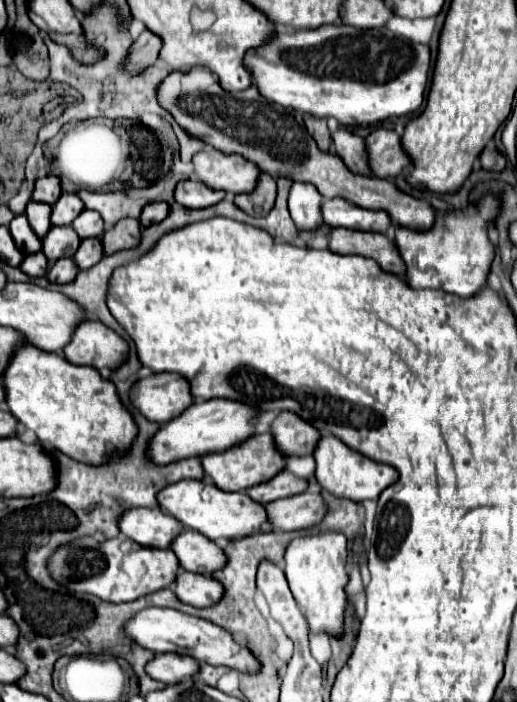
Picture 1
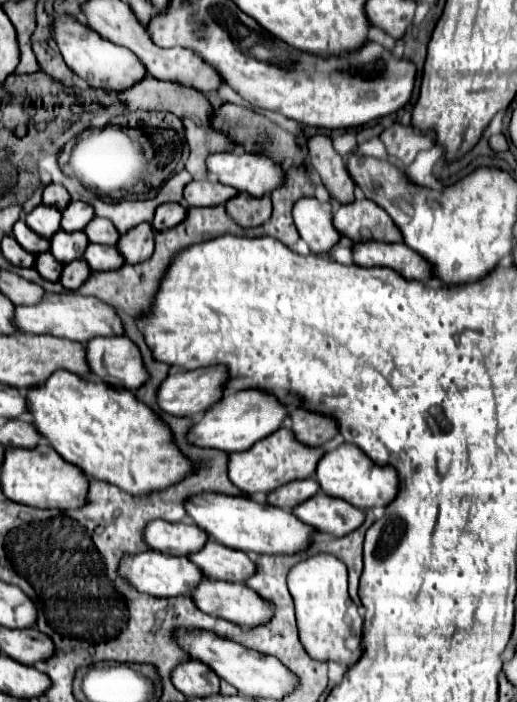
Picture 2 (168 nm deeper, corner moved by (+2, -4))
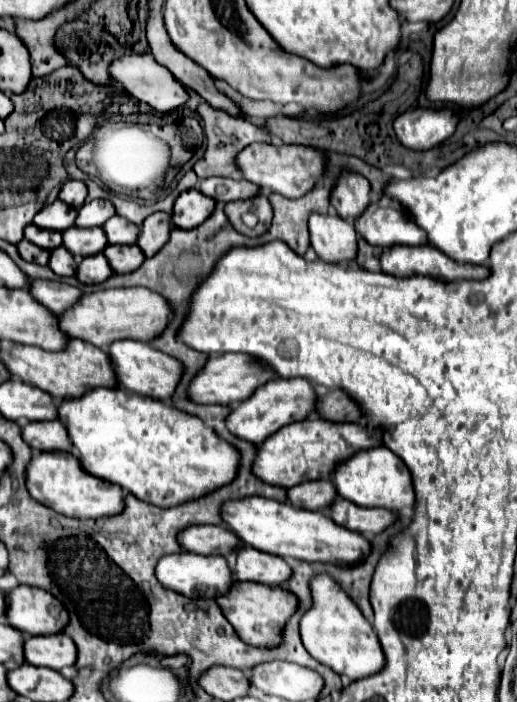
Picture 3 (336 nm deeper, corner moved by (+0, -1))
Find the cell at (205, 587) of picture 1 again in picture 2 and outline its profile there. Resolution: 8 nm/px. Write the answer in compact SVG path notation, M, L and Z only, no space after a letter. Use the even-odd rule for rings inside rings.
M205 579L195 591L193 591L193 601L197 603L197 607L201 611L205 611L207 615L213 617L221 617L225 621L231 621L243 629L253 629L259 625L269 623L269 619L275 615L275 605L267 599L263 599L261 595L257 595L253 589L243 585L233 585L233 583L225 583L225 581L211 581Z

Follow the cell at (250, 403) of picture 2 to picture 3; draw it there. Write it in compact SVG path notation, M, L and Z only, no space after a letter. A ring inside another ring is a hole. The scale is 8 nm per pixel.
M273 378L273 380L265 382L263 386L259 386L239 406L235 406L227 414L225 426L233 436L247 440L251 444L261 444L267 436L275 434L281 426L287 426L287 424L307 418L313 412L313 408L315 408L315 392L313 392L311 382L307 382L303 378L295 378L295 380Z

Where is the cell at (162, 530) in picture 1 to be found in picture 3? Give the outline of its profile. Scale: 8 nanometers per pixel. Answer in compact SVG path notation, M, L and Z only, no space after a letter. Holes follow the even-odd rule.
M201 524L201 526L187 526L177 532L177 542L181 550L185 552L195 552L195 554L221 554L229 556L233 548L237 548L239 538L233 536L223 526L211 526L211 524Z

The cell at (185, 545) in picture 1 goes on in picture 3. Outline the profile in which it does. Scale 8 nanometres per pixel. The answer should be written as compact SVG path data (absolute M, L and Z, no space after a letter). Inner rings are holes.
M243 544L235 548L235 560L231 556L229 564L237 580L261 582L267 586L281 586L291 576L291 568L283 558Z

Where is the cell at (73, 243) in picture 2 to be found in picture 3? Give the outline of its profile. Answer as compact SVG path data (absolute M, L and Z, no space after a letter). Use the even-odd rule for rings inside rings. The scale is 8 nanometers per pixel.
M71 226L63 232L63 246L75 256L91 256L99 254L107 246L107 238L103 228L77 228Z

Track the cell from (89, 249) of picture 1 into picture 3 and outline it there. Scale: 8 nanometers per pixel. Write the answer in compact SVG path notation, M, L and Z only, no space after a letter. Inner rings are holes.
M107 246L103 250L109 266L117 272L117 274L123 274L123 272L131 272L135 268L141 266L141 262L145 260L143 252L139 246Z

